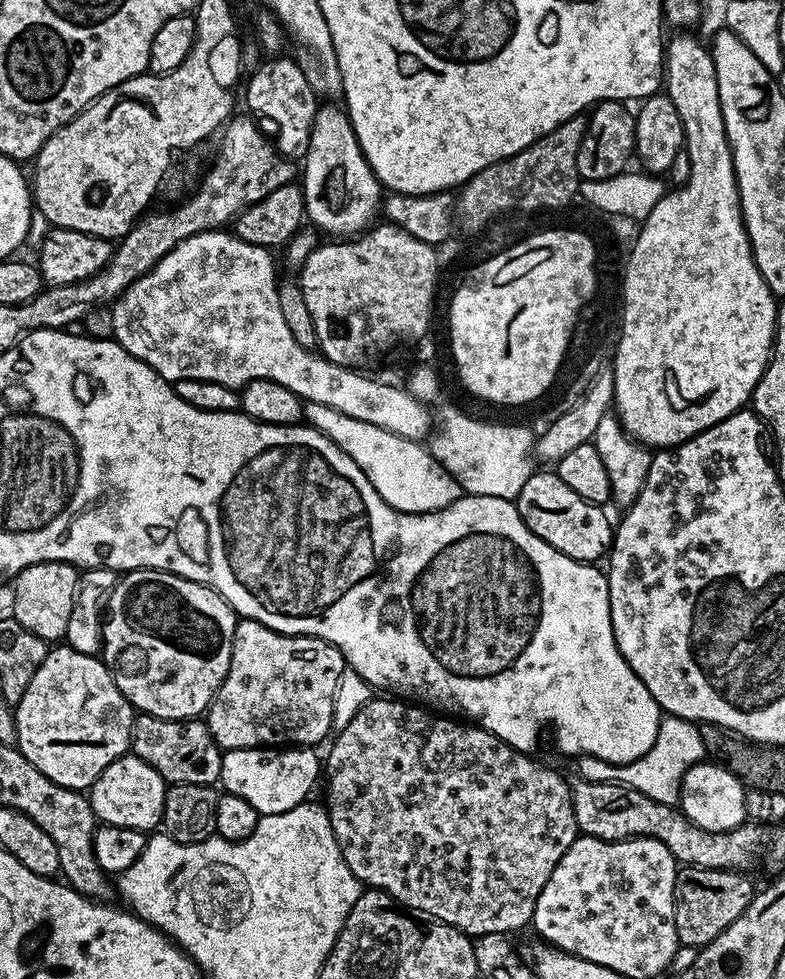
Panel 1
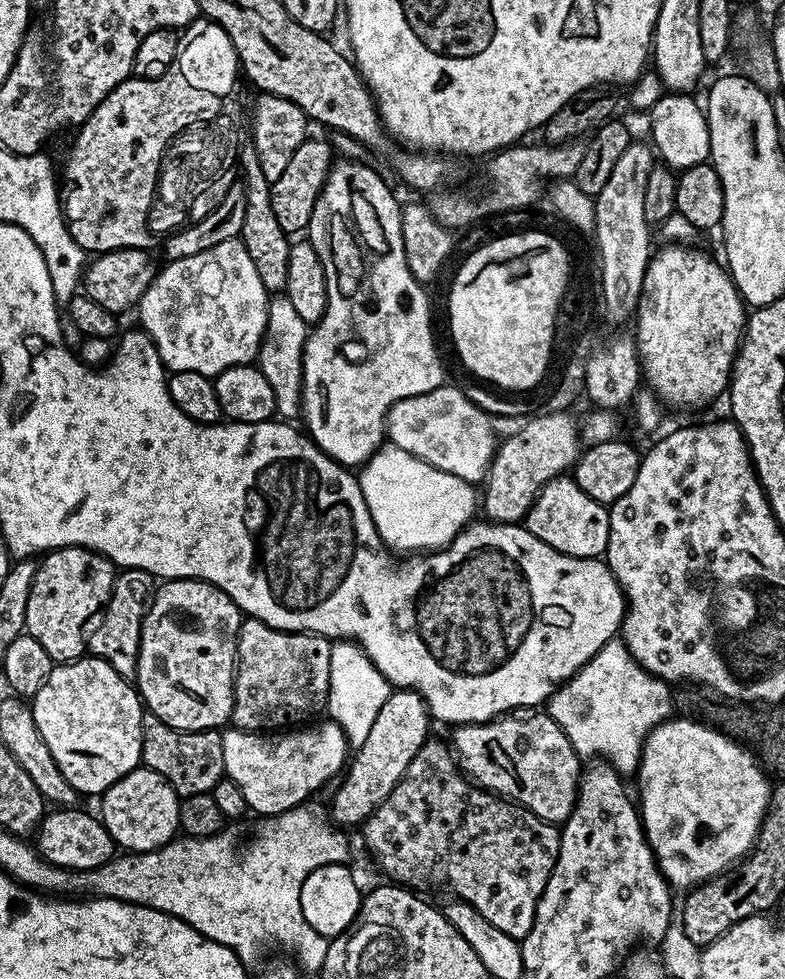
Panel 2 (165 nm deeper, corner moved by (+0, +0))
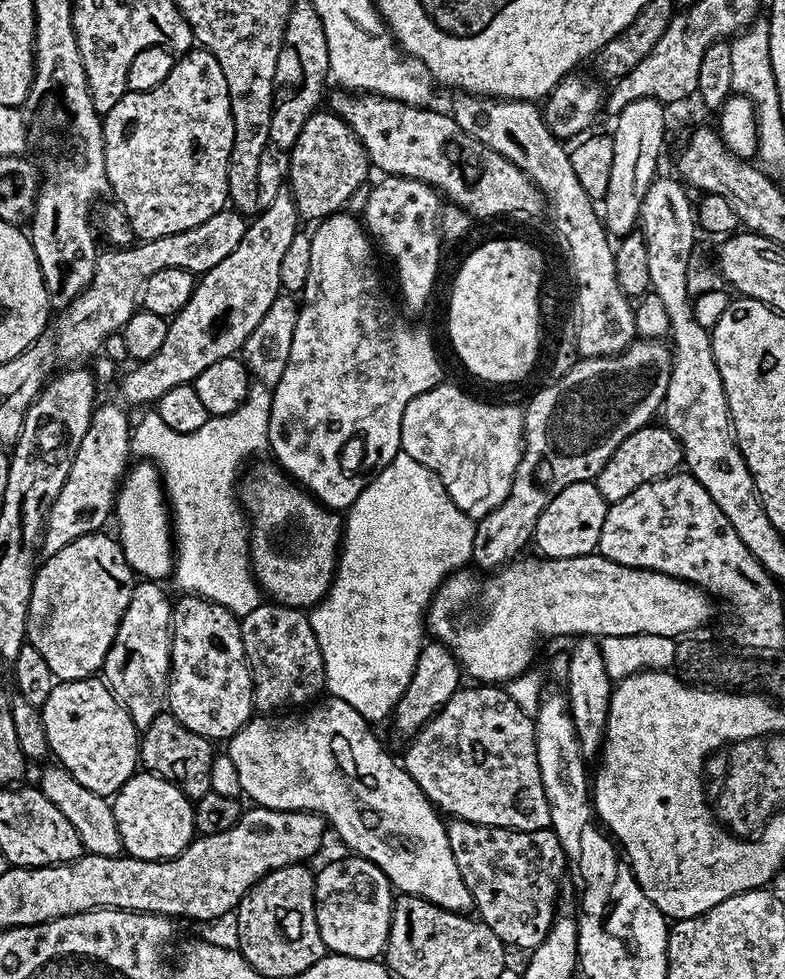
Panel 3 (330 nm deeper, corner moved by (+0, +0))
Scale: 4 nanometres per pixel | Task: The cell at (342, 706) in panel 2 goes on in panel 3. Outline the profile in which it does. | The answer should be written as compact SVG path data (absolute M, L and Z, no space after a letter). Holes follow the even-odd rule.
M402 450L347 509L346 539L336 565L336 577L324 599L311 609L310 619L322 650L327 691L332 691L335 699L354 706L364 720L387 721L398 698L410 686L414 662L418 662L420 649L426 643L425 613L432 595L447 576L471 561L475 533L476 524L454 506L438 477Z

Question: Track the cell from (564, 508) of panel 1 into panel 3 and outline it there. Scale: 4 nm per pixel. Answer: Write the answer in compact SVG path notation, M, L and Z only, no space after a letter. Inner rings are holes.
M591 480L574 482L566 486L566 490L555 496L550 506L546 506L546 510L542 510L538 518L534 537L534 548L540 551L537 553L549 560L593 555L600 546L602 522L606 522L608 506Z

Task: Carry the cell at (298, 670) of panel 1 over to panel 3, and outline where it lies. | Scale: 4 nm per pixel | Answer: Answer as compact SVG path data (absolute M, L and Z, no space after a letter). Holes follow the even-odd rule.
M262 602L240 620L240 633L252 675L252 706L257 713L296 710L299 704L311 705L319 697L316 695L325 691L322 650L307 611L280 602Z

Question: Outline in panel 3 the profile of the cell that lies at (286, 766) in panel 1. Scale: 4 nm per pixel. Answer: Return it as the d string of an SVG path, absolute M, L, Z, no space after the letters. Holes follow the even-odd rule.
M335 698L329 699L327 702L320 702L320 712L315 712L312 707L305 711L305 716L296 716L300 714L256 714L247 724L242 725L238 732L227 741L226 754L230 758L230 762L234 762L234 766L238 769L238 782L240 783L240 791L246 797L252 799L253 805L262 808L273 808L274 810L282 810L283 812L317 812L319 816L324 817L325 821L334 831L340 835L342 843L348 847L349 853L361 856L363 860L368 860L374 866L378 866L382 870L382 874L388 876L388 880L392 883L393 889L397 893L406 896L417 896L431 904L442 906L451 912L463 912L465 914L473 911L472 895L466 886L466 882L462 882L462 874L458 870L458 862L454 862L454 854L450 850L450 842L448 841L448 830L445 821L442 819L441 813L426 798L426 794L418 786L418 782L414 782L414 778L410 778L410 774L404 769L386 749L380 745L380 740L371 732L369 721L362 718L362 714L358 714L358 710L354 710L354 706L350 706L346 702Z

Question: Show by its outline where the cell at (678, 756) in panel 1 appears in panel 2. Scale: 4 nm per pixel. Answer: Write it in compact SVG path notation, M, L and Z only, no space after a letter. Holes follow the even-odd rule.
M613 638L606 642L574 673L567 682L556 689L551 700L547 701L546 712L566 734L568 744L581 758L599 758L612 764L621 774L635 773L640 767L640 755L644 749L644 739L653 728L664 723L674 712L674 692L671 692L669 681L659 680L650 674L630 654L623 639Z

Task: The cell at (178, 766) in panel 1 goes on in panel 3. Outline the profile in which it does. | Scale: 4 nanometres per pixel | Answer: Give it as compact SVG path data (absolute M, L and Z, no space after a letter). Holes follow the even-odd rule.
M164 710L159 716L150 722L148 728L143 729L140 736L139 763L143 771L150 772L154 776L162 777L178 789L183 796L195 802L206 793L212 791L210 786L210 766L214 755L213 741L208 740L202 734L194 734L194 730L186 730L178 718Z

